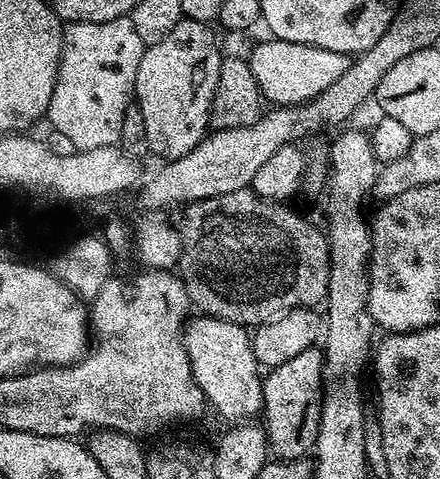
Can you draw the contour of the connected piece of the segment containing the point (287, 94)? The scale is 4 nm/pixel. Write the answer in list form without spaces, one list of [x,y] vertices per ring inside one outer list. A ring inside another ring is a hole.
[[[280,38],[266,41],[256,44],[255,51],[249,54],[249,61],[264,99],[275,108],[300,106],[302,102],[310,102],[325,92],[325,88],[333,88],[333,83],[345,76],[345,72],[349,72],[353,61],[352,55],[329,52],[329,48],[286,42]]]

